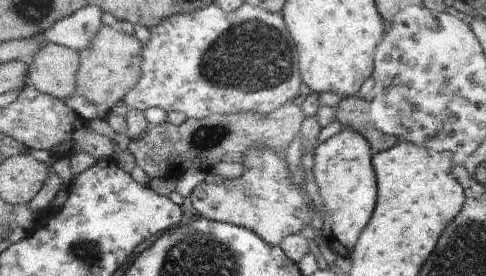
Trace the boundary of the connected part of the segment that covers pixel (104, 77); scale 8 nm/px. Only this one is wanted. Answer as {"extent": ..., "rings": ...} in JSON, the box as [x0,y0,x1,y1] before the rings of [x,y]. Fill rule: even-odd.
{"extent":[76,25,142,118],"rings":[[[102,25],[88,49],[77,53],[80,68],[76,75],[76,93],[96,105],[99,117],[105,118],[106,114],[115,105],[121,104],[127,93],[137,85],[142,74],[142,45],[134,36]]]}

